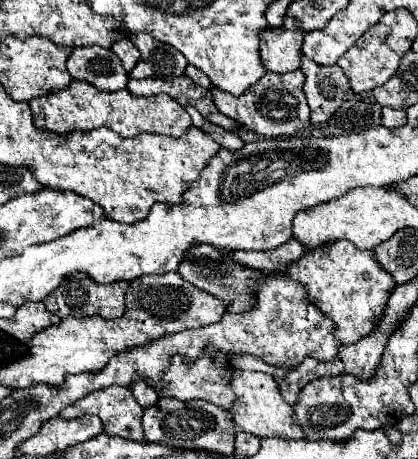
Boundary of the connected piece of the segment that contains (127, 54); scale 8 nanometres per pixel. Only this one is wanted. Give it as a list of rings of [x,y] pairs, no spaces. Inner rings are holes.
[[[129,37],[119,39],[111,49],[113,49],[113,53],[121,59],[121,63],[123,63],[123,67],[125,67],[127,71],[131,71],[131,69],[137,65],[137,61],[141,59],[139,49],[131,43],[131,39],[129,39]]]

